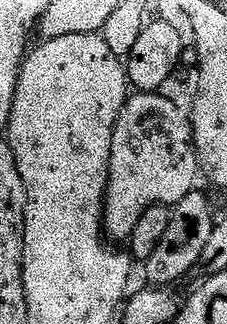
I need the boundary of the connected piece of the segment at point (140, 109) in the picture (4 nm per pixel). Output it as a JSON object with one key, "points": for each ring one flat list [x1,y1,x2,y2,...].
{"points":[[137,92,126,97,111,140,103,219,106,235,114,243,128,243,131,232,135,232,135,224,139,224,147,208,172,208,194,190,197,178,199,167,190,115,159,92]]}

